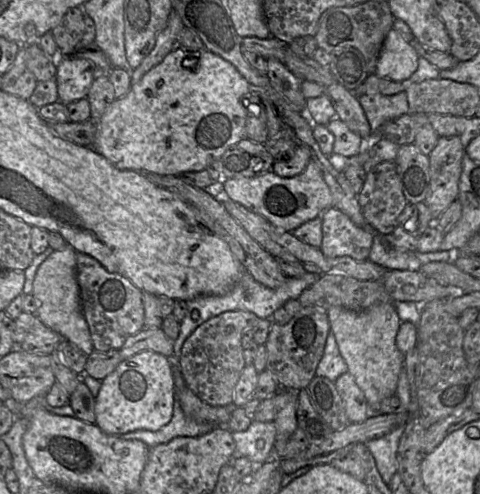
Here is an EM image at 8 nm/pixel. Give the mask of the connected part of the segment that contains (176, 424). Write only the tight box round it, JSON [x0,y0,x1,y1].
[113,387,216,448]

